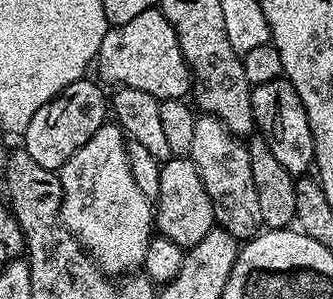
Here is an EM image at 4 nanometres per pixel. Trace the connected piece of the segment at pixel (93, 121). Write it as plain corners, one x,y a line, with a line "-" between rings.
89,77
76,79
54,99
44,103
35,117
31,117
31,125
27,125
23,136
23,149
31,153
31,158
43,165
43,169
60,172
61,166
79,149
83,149
91,137
95,137
95,129
106,123
111,107
107,95
101,92
102,84
97,83
92,83

